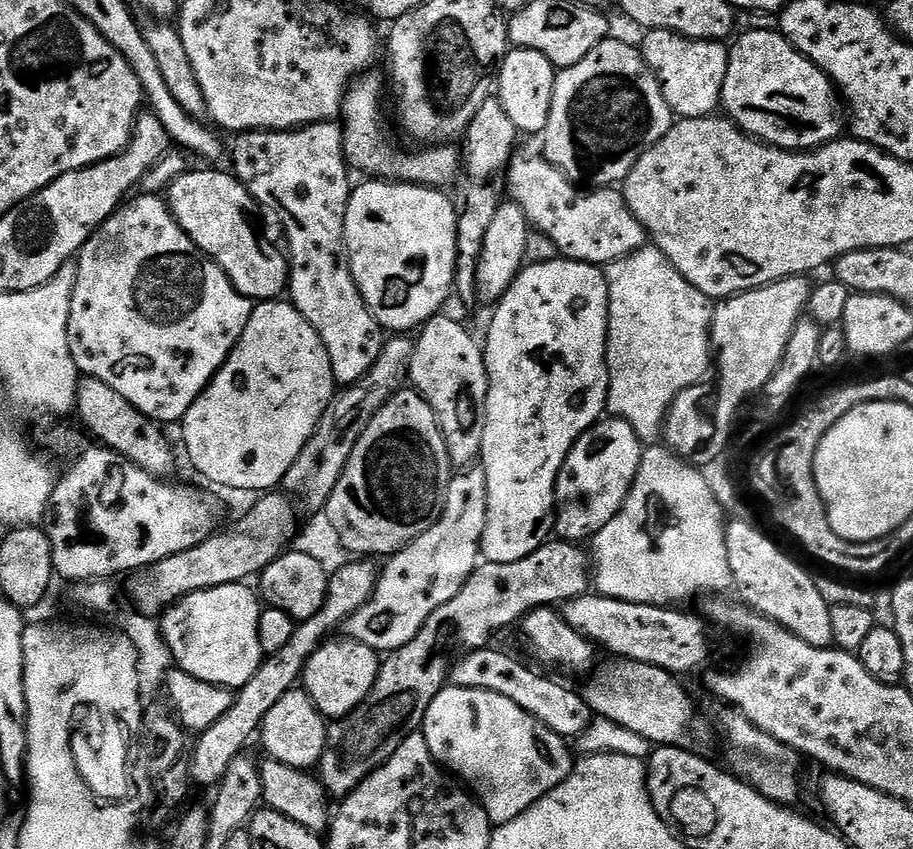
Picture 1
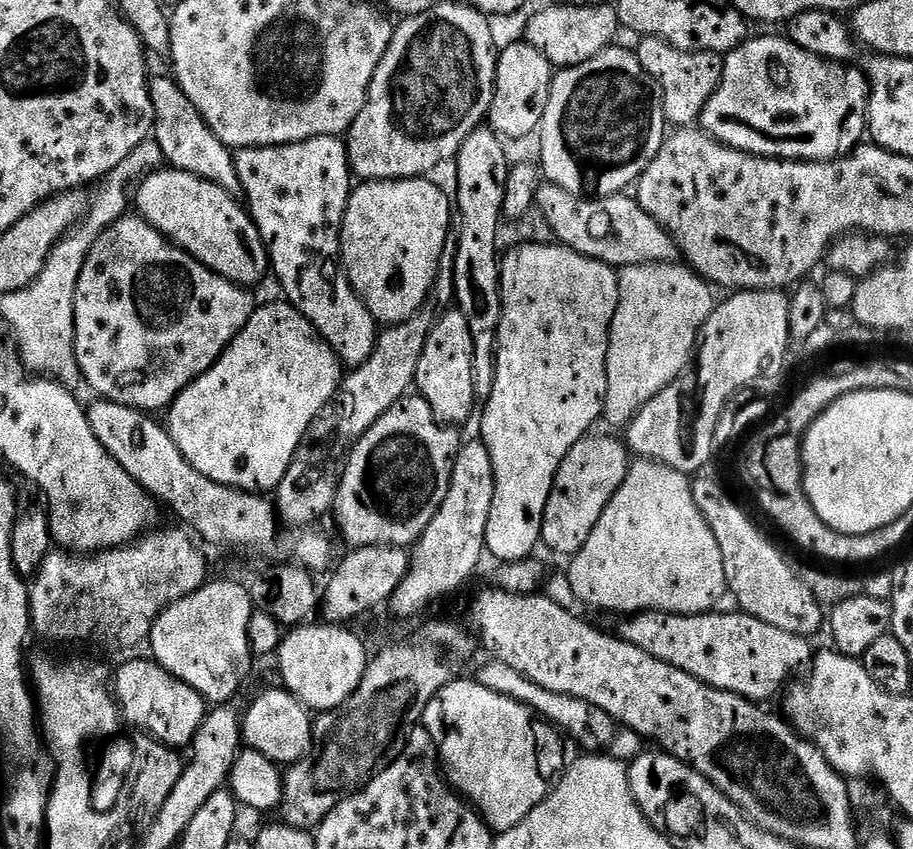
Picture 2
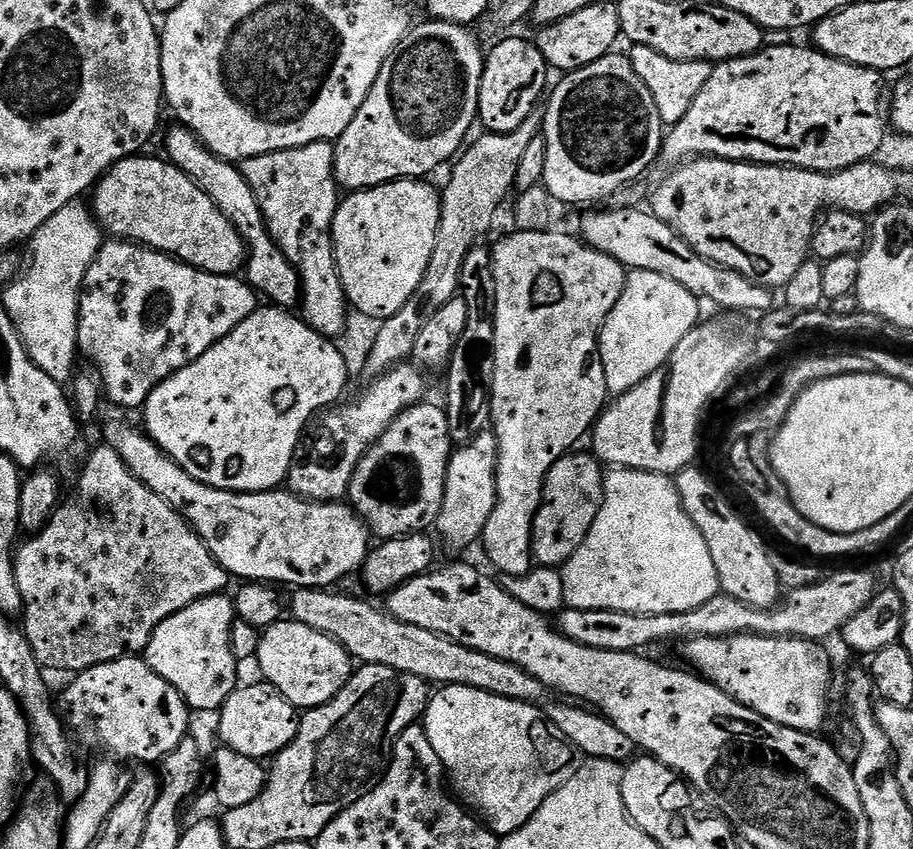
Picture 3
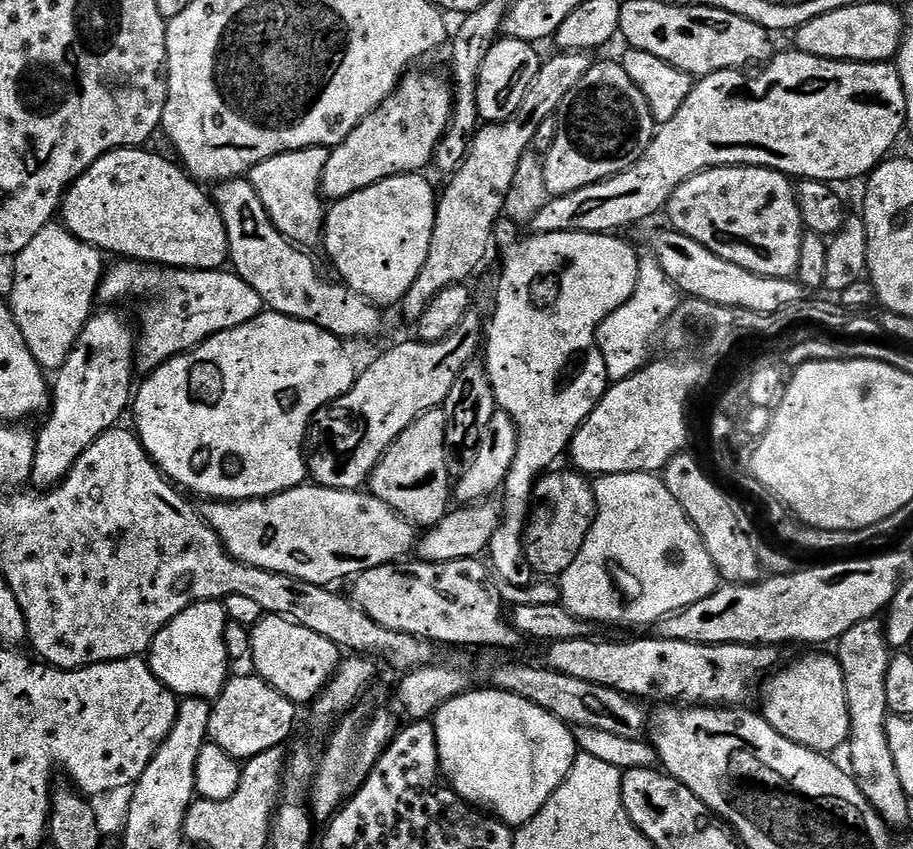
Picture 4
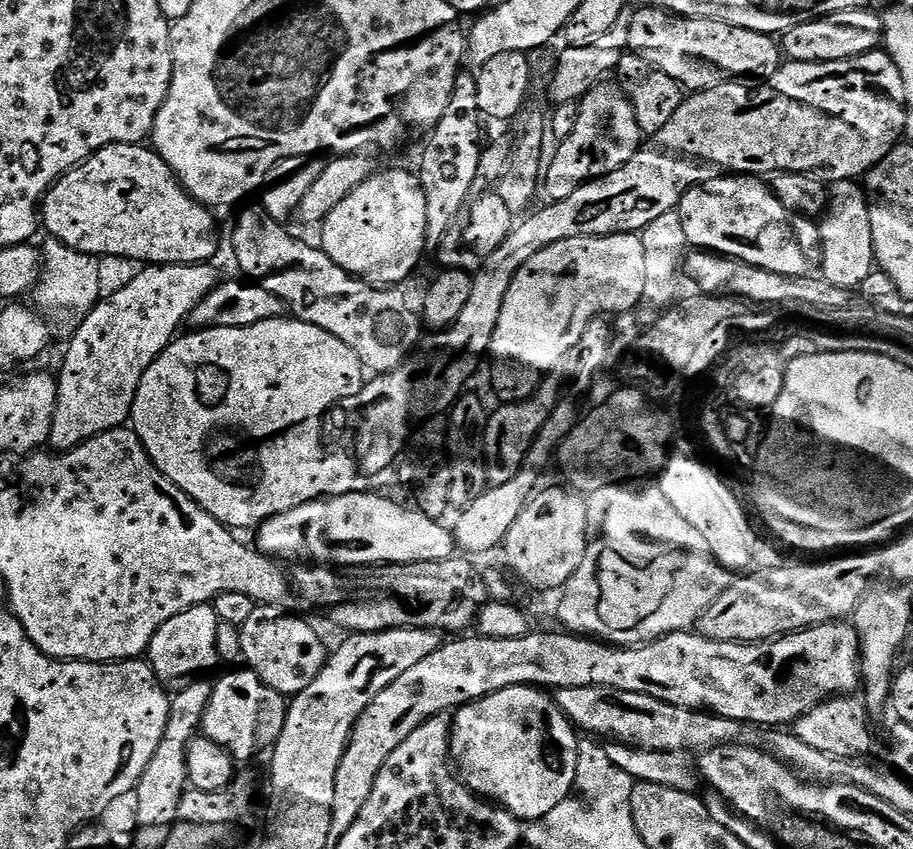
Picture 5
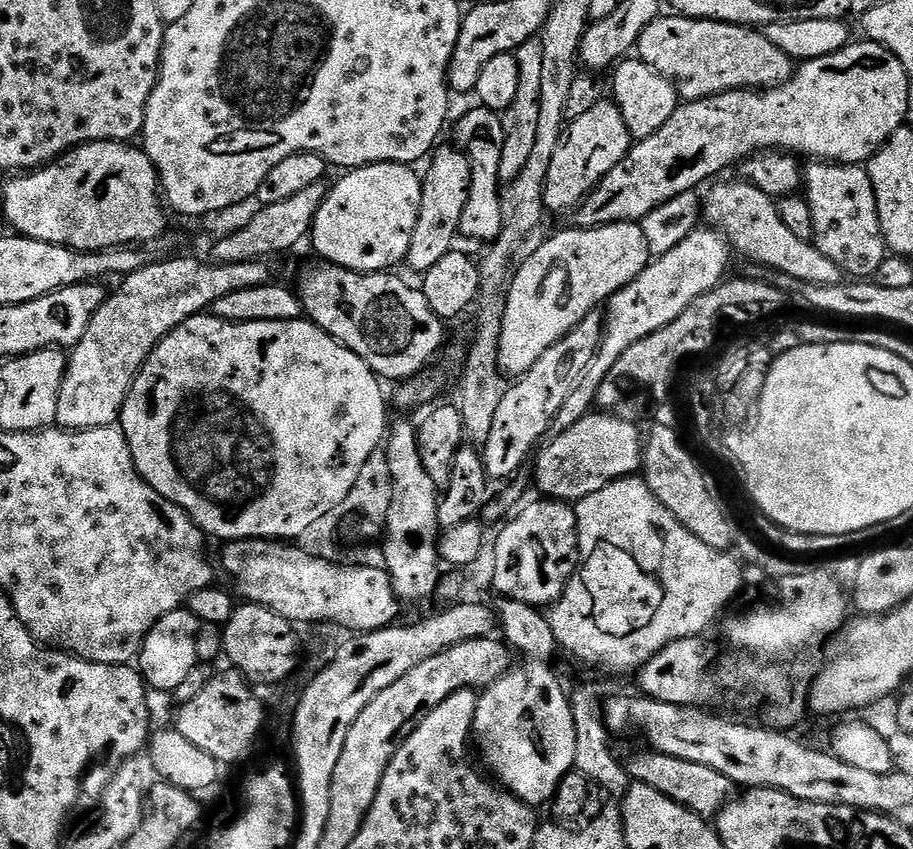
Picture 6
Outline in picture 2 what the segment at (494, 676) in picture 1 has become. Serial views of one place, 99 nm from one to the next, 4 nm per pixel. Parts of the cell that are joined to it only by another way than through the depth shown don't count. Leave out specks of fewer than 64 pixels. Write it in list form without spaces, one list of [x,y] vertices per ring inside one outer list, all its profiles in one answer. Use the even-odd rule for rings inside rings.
[[[495,658],[489,659],[489,661],[489,664],[484,664],[480,668],[479,684],[531,708],[537,716],[547,720],[561,733],[566,734],[571,743],[573,740],[574,743],[581,744],[584,750],[607,749],[608,743],[614,738],[614,734],[618,730],[617,721],[612,720],[610,714],[590,706],[590,702],[582,702],[582,698],[554,694],[554,690],[546,690],[542,686],[530,682],[530,678],[518,674],[518,670],[513,670],[511,666],[506,666],[506,662]]]

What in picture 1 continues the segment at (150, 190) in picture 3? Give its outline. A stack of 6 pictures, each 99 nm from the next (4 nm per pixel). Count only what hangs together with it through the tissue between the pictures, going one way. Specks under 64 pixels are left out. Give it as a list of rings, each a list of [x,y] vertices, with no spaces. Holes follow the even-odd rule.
[[[183,172],[168,187],[166,203],[172,209],[172,216],[182,226],[184,233],[208,255],[214,263],[230,278],[230,282],[253,302],[279,300],[285,295],[288,286],[288,257],[280,252],[264,237],[264,228],[260,225],[262,209],[246,190],[241,180],[228,172]]]

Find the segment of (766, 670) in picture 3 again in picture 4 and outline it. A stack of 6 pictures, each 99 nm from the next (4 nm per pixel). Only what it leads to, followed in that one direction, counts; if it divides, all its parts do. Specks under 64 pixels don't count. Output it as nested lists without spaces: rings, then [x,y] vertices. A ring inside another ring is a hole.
[[[820,650],[813,652],[816,652],[813,656],[802,657],[801,660],[794,661],[789,668],[781,667],[773,671],[763,681],[762,715],[770,722],[770,726],[774,726],[774,730],[778,730],[778,734],[782,734],[782,738],[790,738],[790,742],[798,742],[798,746],[806,746],[815,752],[832,754],[835,753],[835,748],[843,749],[847,745],[850,734],[850,710],[846,706],[846,682],[840,661],[835,655],[823,656],[820,653],[823,651]]]

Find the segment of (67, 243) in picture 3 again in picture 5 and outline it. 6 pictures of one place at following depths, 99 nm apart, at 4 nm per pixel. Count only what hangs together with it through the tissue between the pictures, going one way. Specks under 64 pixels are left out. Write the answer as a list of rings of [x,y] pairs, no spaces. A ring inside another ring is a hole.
[[[55,238],[45,241],[44,248],[42,247],[40,278],[34,289],[34,304],[40,315],[53,325],[65,324],[68,330],[72,330],[89,316],[102,299],[100,268],[96,265],[99,263],[97,257],[74,250]]]

